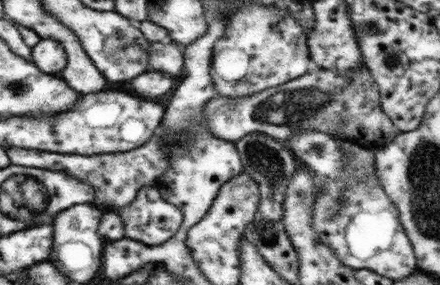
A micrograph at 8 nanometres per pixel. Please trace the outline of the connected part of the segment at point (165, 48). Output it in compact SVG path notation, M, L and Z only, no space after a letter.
M172 41L153 42L149 47L150 68L171 75L182 74L184 70L185 47Z

